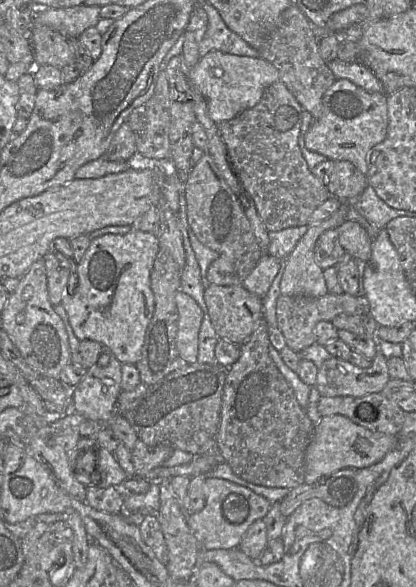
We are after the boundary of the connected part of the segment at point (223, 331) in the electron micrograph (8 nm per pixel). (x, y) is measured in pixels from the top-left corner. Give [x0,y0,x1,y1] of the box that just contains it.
[204,283,264,346]

